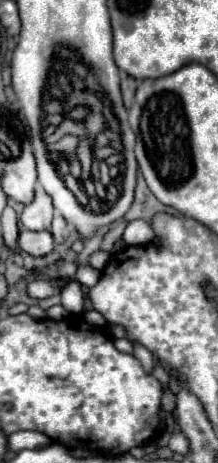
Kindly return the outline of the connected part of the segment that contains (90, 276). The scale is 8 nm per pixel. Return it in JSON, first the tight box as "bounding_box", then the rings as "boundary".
{"bounding_box":[76,266,100,286],"boundary":[[[78,266],[78,272],[76,272],[76,280],[80,282],[80,284],[84,284],[84,286],[94,286],[96,282],[98,282],[98,278],[100,278],[100,272],[98,270],[94,270],[94,268],[90,268],[90,266]]]}

